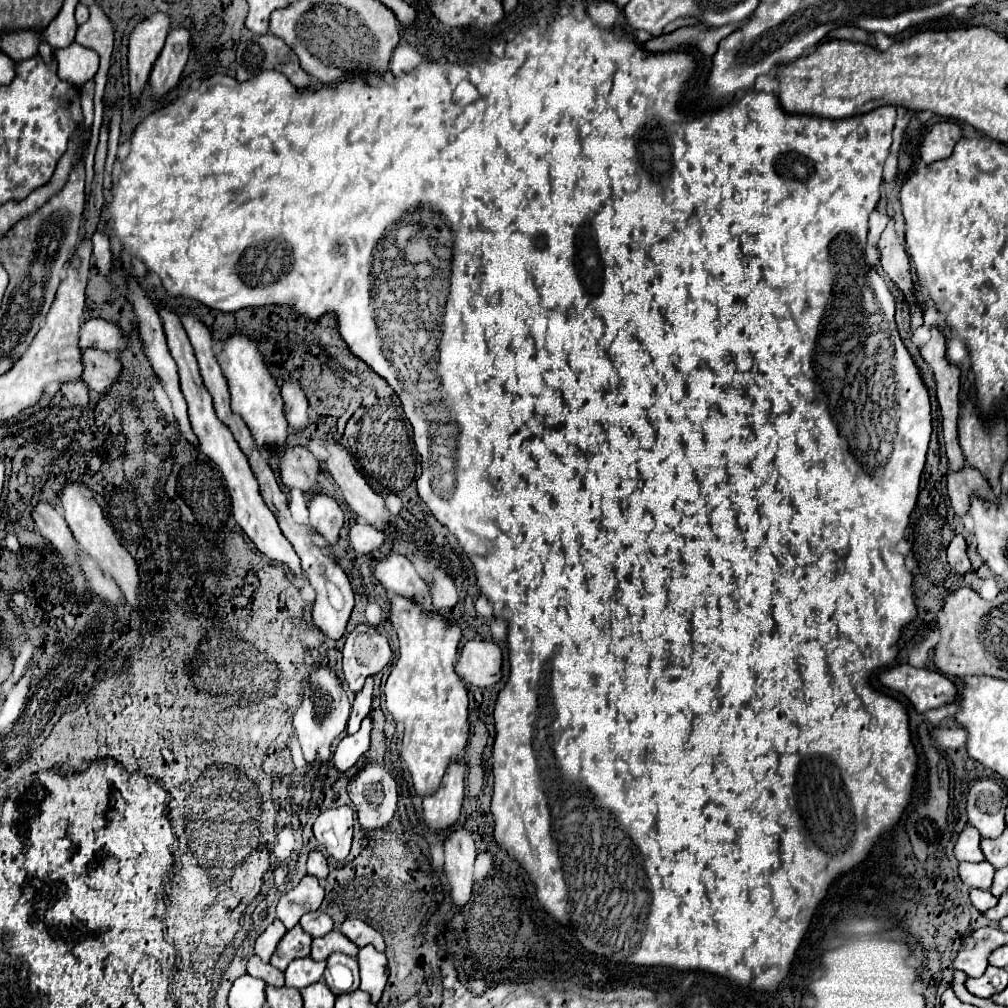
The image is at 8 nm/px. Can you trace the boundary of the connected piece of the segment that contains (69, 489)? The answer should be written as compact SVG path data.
M69 483L61 491L61 505L63 505L65 521L67 521L73 537L97 561L97 565L101 567L101 571L107 573L107 575L111 575L115 579L115 583L119 585L119 589L125 593L127 603L133 605L133 607L139 607L139 593L141 593L141 589L139 589L139 571L137 571L137 565L135 565L133 557L127 553L127 549L115 537L111 525L105 521L101 507L93 499L93 493L83 483Z

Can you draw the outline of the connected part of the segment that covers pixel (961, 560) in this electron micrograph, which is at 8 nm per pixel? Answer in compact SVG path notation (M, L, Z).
M955 535L947 545L947 563L955 573L967 573L971 569L971 563L967 557L967 543L963 535Z

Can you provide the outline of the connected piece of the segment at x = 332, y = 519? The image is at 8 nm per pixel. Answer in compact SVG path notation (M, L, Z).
M313 493L309 499L311 525L321 533L329 545L339 541L339 529L343 527L343 511L331 495Z

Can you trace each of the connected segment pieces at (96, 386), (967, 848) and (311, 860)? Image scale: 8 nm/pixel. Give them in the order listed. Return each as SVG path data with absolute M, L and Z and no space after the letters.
M85 349L81 361L83 361L81 381L85 381L89 391L103 393L119 379L121 363L115 357L107 355L105 351Z
M967 825L961 833L959 833L959 839L955 843L955 857L957 861L973 861L973 863L979 863L983 861L983 851L979 847L979 841L981 841L981 835L975 827Z
M311 851L307 857L307 873L315 875L317 879L325 879L329 869L327 869L327 859L323 857L321 851Z

